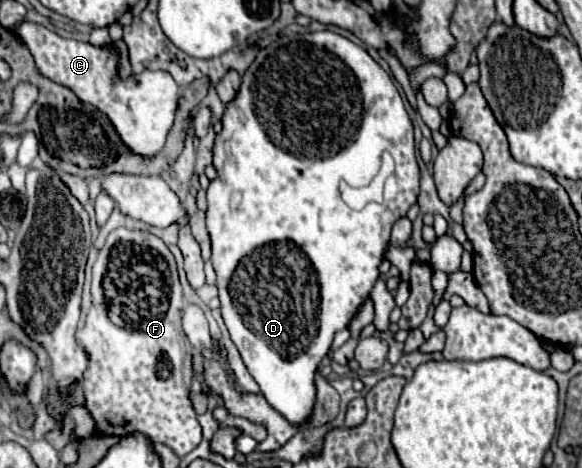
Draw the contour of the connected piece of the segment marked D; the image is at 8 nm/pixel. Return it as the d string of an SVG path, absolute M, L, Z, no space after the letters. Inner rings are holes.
M312 32L312 34L294 34L294 36L280 36L274 40L268 48L260 48L254 62L242 76L240 94L226 106L222 132L216 136L214 142L214 168L218 172L218 178L210 182L208 186L208 210L206 210L206 224L208 234L212 238L212 264L216 268L216 284L220 290L220 302L222 302L222 318L230 330L230 336L250 370L252 378L258 382L262 396L266 402L286 418L294 428L302 428L310 422L314 400L316 400L316 388L314 388L314 374L320 366L322 358L328 354L332 338L338 330L348 328L352 316L358 312L360 304L368 298L376 278L380 276L378 266L384 260L384 252L388 248L390 228L396 218L406 216L408 208L416 202L418 196L418 162L414 154L414 130L412 122L406 114L404 102L390 80L390 76L382 70L378 62L372 60L372 56L358 44L350 42L348 38L336 34L336 32ZM356 150L388 150L394 158L396 170L388 176L388 184L384 186L384 202L370 202L362 210L352 210L338 192L340 178L348 174L348 164L356 160ZM254 280L254 286L248 286L246 282Z

